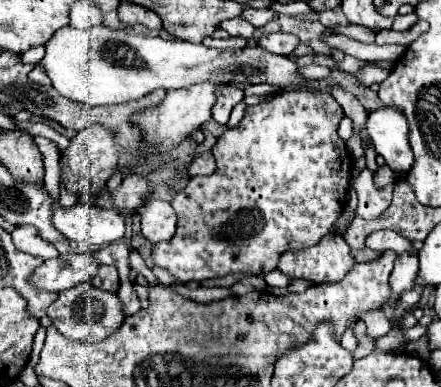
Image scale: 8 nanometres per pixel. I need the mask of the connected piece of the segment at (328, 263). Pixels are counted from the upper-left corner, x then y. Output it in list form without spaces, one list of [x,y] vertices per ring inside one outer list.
[[[330,232],[314,248],[300,252],[284,252],[278,270],[290,278],[302,278],[312,284],[340,282],[354,266],[350,248],[346,248],[340,234]]]

